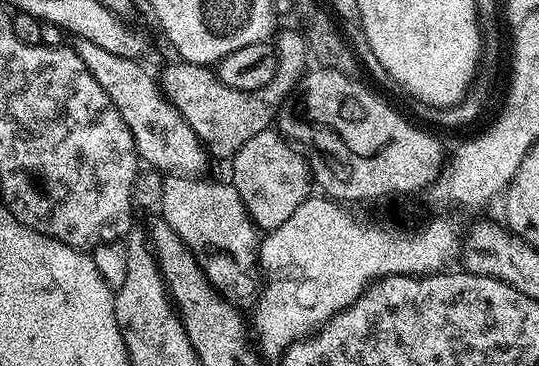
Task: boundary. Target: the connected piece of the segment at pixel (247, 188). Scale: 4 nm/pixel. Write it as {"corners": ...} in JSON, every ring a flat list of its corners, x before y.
{"corners":[[276,128,264,129,259,131,259,135,247,139,247,143,243,143,243,147,239,147,237,154,231,158,231,165,233,165,231,183,235,191,239,191,243,199,243,207,258,230,272,231,275,227,283,227,283,223,287,223,287,219,291,219,291,215,295,215,297,208,311,196,309,162,277,132]]}

